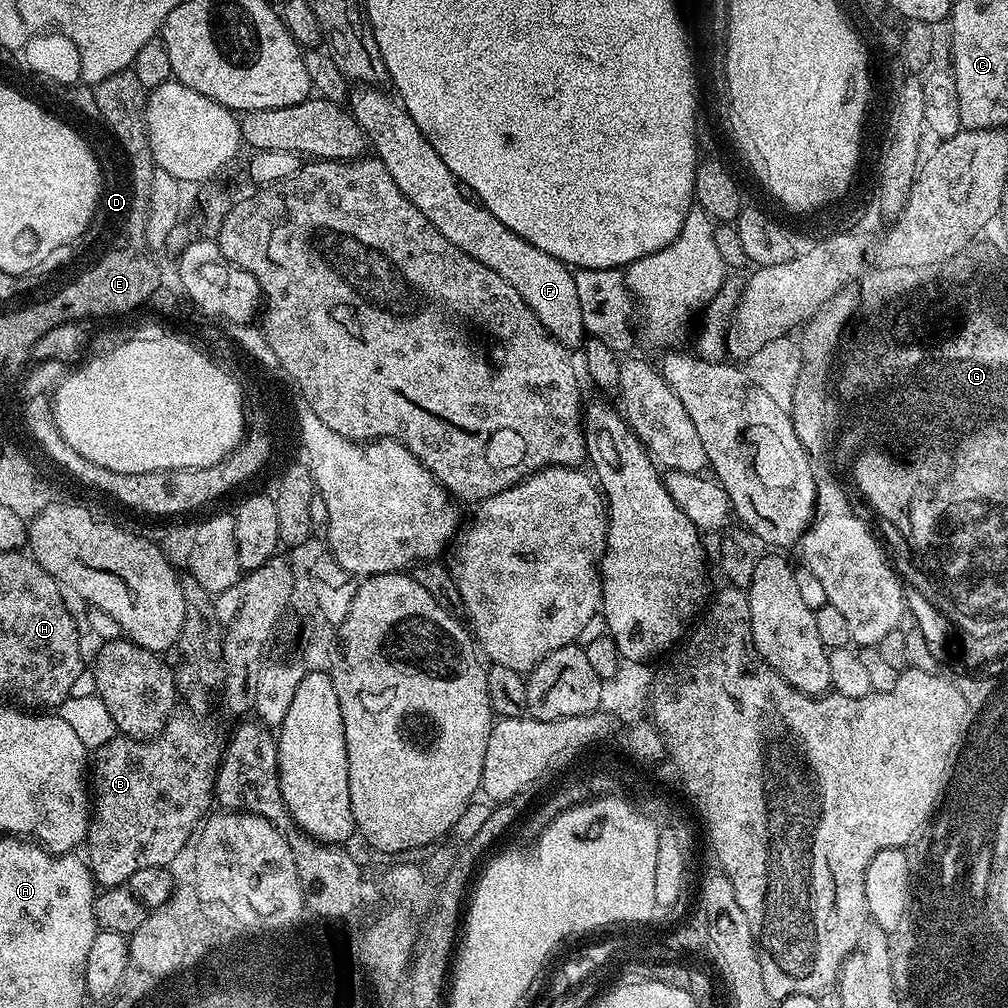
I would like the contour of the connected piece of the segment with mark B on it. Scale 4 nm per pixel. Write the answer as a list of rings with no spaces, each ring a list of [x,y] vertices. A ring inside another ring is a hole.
[[[183,710],[177,711],[172,715],[168,723],[165,724],[163,730],[159,732],[157,736],[153,736],[151,740],[136,740],[133,736],[117,734],[98,749],[94,756],[94,763],[90,768],[90,792],[94,799],[90,804],[90,819],[88,822],[88,835],[86,837],[86,849],[88,848],[86,863],[88,871],[92,873],[93,881],[95,881],[101,889],[127,885],[128,879],[138,870],[146,870],[146,866],[171,865],[173,863],[171,860],[174,859],[187,844],[189,847],[198,825],[205,819],[206,813],[209,811],[208,803],[213,803],[216,772],[220,769],[221,759],[222,740],[220,744],[219,738],[216,737],[215,730],[212,728],[203,728],[194,717],[187,716]]]

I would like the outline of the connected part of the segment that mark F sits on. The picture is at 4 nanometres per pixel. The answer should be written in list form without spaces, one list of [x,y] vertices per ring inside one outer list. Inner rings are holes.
[[[368,86],[353,87],[347,97],[346,104],[352,116],[360,123],[367,143],[371,147],[372,144],[376,147],[375,155],[384,163],[386,170],[390,170],[390,178],[394,178],[398,190],[402,190],[402,194],[406,194],[406,198],[410,198],[410,202],[414,202],[414,206],[418,206],[418,210],[422,210],[422,214],[426,214],[426,218],[430,218],[434,230],[438,230],[438,234],[442,234],[442,238],[446,238],[446,242],[454,242],[454,246],[458,246],[458,250],[468,252],[478,262],[482,262],[482,266],[490,266],[490,270],[502,274],[502,278],[506,278],[506,282],[510,282],[510,286],[514,286],[514,290],[518,290],[518,294],[522,294],[522,302],[526,302],[526,306],[530,306],[530,310],[534,310],[538,322],[542,322],[545,330],[558,343],[563,344],[569,350],[575,350],[576,347],[579,349],[585,339],[586,331],[583,326],[582,310],[579,308],[573,269],[569,265],[563,264],[558,258],[546,254],[546,250],[538,250],[538,246],[526,242],[526,238],[514,234],[514,230],[502,226],[502,222],[498,222],[498,218],[494,218],[494,214],[490,214],[490,210],[486,210],[483,204],[466,202],[466,198],[462,198],[462,193],[458,190],[456,176],[448,169],[446,162],[442,162],[442,158],[438,158],[434,146],[430,146],[430,142],[426,142],[426,138],[422,134],[422,130],[418,130],[414,118],[410,118],[408,111],[393,97],[392,101],[390,97],[379,96],[376,92],[379,91]]]

